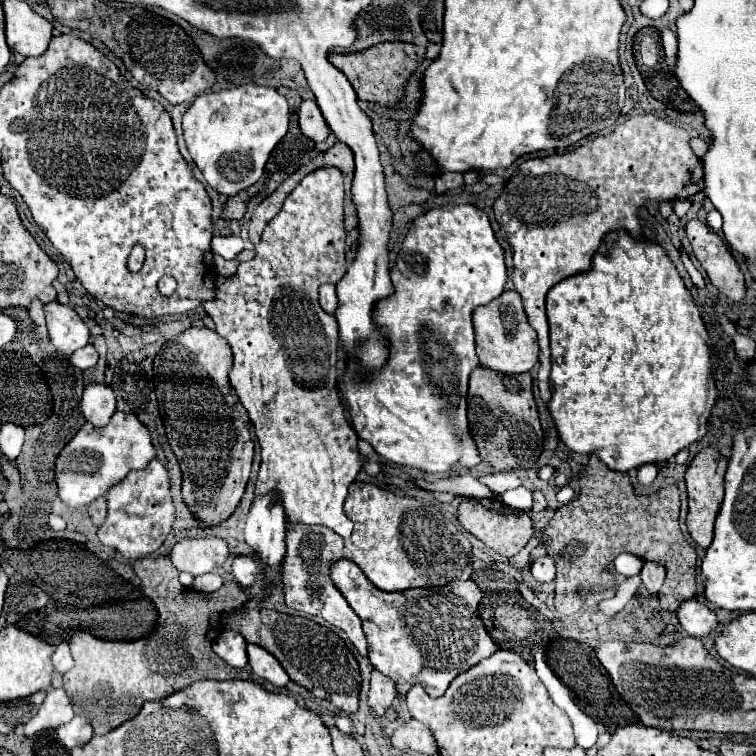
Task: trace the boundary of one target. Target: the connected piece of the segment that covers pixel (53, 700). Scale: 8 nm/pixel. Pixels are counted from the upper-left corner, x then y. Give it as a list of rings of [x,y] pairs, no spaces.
[[[63,687],[49,689],[47,697],[45,697],[41,709],[39,709],[39,713],[27,725],[23,725],[23,735],[31,738],[37,731],[57,729],[59,725],[71,721],[73,715],[75,713],[73,713],[71,697],[67,695],[67,691]]]

